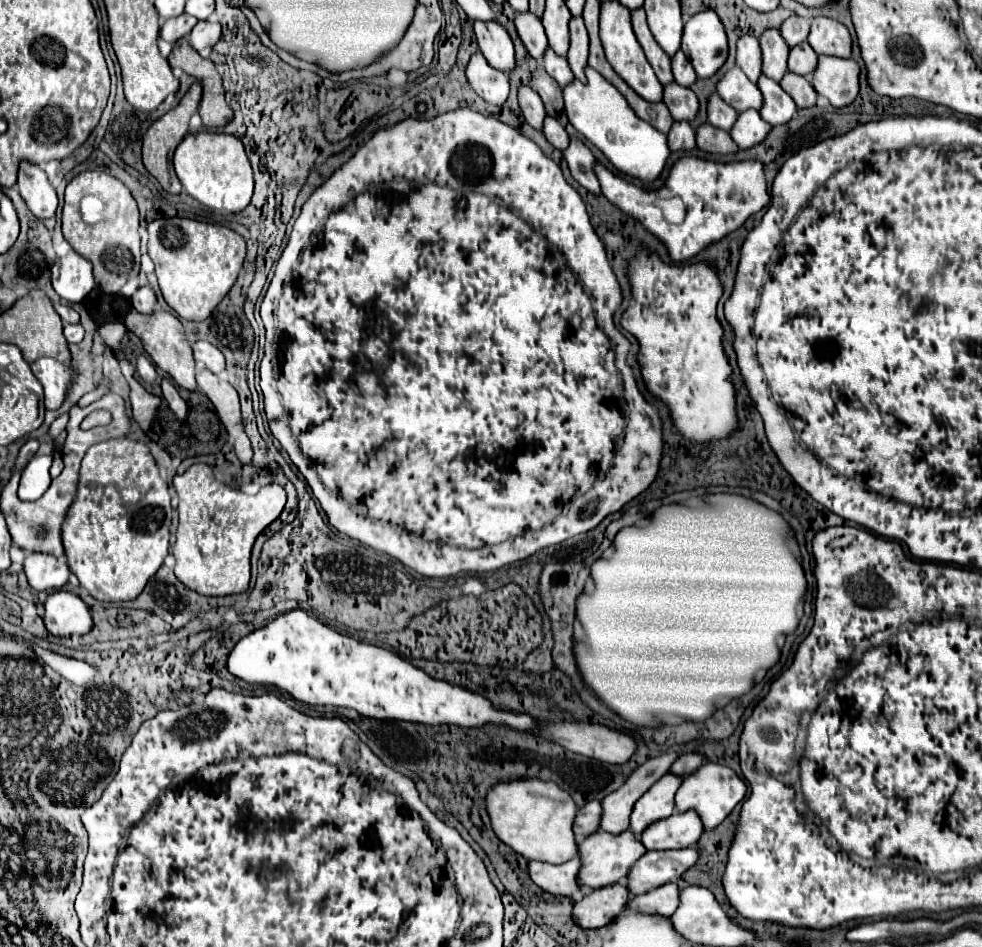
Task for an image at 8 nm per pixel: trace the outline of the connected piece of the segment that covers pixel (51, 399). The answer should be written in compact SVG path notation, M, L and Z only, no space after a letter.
M41 358L31 364L31 370L43 386L45 408L57 410L65 400L67 386L73 382L73 368L67 368L53 358Z

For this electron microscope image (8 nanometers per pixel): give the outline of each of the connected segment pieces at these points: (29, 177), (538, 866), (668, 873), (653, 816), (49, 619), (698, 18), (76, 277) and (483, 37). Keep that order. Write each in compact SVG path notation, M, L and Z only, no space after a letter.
M21 162L17 188L19 188L19 194L23 196L25 204L29 206L29 210L37 218L45 220L45 218L53 218L55 216L57 194L53 190L53 186L49 184L45 172L37 164Z
M571 858L565 864L549 864L549 862L529 862L529 878L549 894L555 896L571 896L581 890L575 882L579 870L579 858Z
M697 848L645 852L627 874L627 890L631 896L637 896L661 884L675 882L697 862L697 858Z
M665 774L659 782L655 782L641 800L637 800L633 812L631 812L631 826L629 830L639 836L647 826L651 826L657 820L669 818L673 810L673 798L683 778L677 778L673 774Z
M67 590L51 592L43 604L45 628L53 636L87 634L93 626L89 606Z
M713 10L695 14L685 22L681 50L699 78L709 78L723 66L727 58L727 38Z
M69 252L51 266L51 282L55 292L67 302L81 302L95 286L91 264L77 252Z
M473 20L473 28L479 42L479 50L483 52L487 62L493 68L503 70L505 74L511 72L515 66L515 54L513 54L513 42L507 30L495 20L491 22Z

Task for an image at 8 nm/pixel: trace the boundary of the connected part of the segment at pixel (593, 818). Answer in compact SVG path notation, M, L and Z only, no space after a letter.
M597 800L587 802L583 808L577 810L575 822L573 822L573 832L575 836L589 836L599 828L599 814L601 814L601 804Z

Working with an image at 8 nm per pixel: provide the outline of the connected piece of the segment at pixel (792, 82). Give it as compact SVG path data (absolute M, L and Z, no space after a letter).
M787 72L779 84L781 84L781 88L795 100L797 108L809 108L809 106L813 106L815 100L817 100L817 92L813 90L809 78L805 78L805 76L801 76L801 74Z

